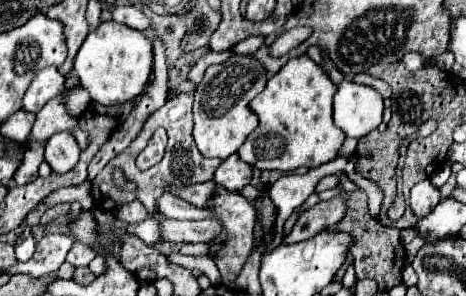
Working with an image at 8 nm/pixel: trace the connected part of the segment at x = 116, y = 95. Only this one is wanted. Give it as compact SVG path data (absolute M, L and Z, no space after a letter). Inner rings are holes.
M114 20L102 22L80 46L74 60L74 70L94 102L110 106L132 100L142 92L152 72L152 40L144 32L128 28L126 24L118 24Z

